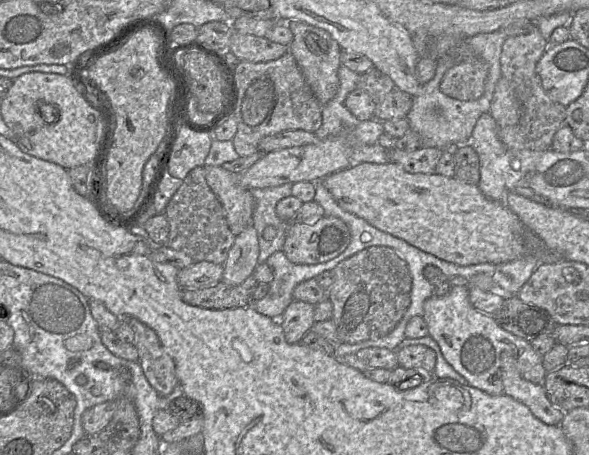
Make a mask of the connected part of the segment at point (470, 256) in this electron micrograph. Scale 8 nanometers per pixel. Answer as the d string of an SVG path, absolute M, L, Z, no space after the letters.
M359 163L322 179L325 188L343 210L352 213L375 228L402 239L420 250L459 266L510 262L524 256L525 227L519 217L502 201L487 198L478 185L455 177L432 173L409 173L397 163Z

